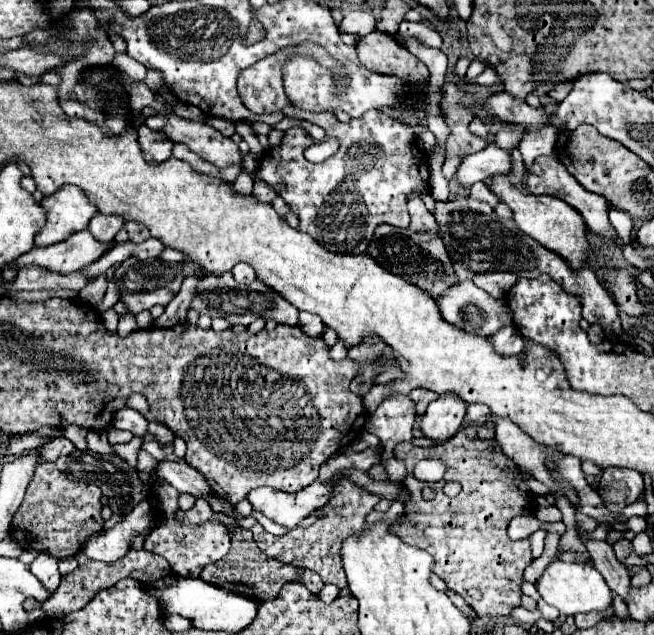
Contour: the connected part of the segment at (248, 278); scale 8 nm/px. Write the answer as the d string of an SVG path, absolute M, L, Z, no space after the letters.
M237 263L235 267L233 267L233 275L235 275L235 281L237 283L245 283L245 285L249 285L249 283L253 283L255 281L255 269L251 269L251 265L247 265L247 263Z

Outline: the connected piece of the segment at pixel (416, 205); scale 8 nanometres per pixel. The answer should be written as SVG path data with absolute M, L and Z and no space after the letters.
M413 197L409 201L409 215L411 215L411 225L409 225L411 231L429 231L431 229L433 233L439 233L435 217L427 211L421 197Z

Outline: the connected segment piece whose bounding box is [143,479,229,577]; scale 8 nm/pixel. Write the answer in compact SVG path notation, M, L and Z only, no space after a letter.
M157 479L153 483L153 493L157 497L157 507L159 507L159 519L155 523L155 527L151 529L151 533L145 537L145 549L159 553L161 557L165 557L171 565L171 573L179 575L179 577L199 577L201 569L209 563L215 563L219 559L223 559L229 551L229 533L227 533L227 525L221 521L205 521L199 525L187 525L181 523L177 519L177 511L179 511L179 491L171 489L171 485L163 479Z

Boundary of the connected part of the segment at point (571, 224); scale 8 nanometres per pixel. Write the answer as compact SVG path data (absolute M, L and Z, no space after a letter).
M493 175L491 179L493 179L493 183L491 183L489 191L499 201L503 201L511 207L513 221L515 221L515 225L519 225L519 229L523 229L523 233L527 233L535 241L543 243L547 249L555 249L555 253L565 257L571 263L571 267L575 267L575 269L579 269L585 263L585 257L587 257L585 255L585 251L587 251L585 223L583 223L583 217L575 209L571 209L571 205L567 205L565 201L551 197L551 195L523 193L509 183L507 175Z

